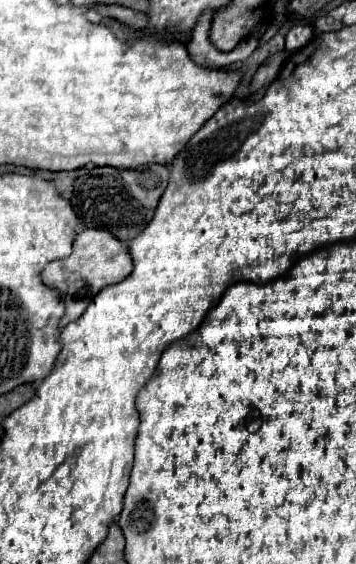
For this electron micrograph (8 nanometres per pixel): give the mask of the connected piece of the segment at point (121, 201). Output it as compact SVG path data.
M147 165L135 171L115 167L89 167L87 173L75 181L71 205L85 227L105 229L123 243L125 241L129 243L153 219L153 213L167 187L167 181L169 181L167 165Z

